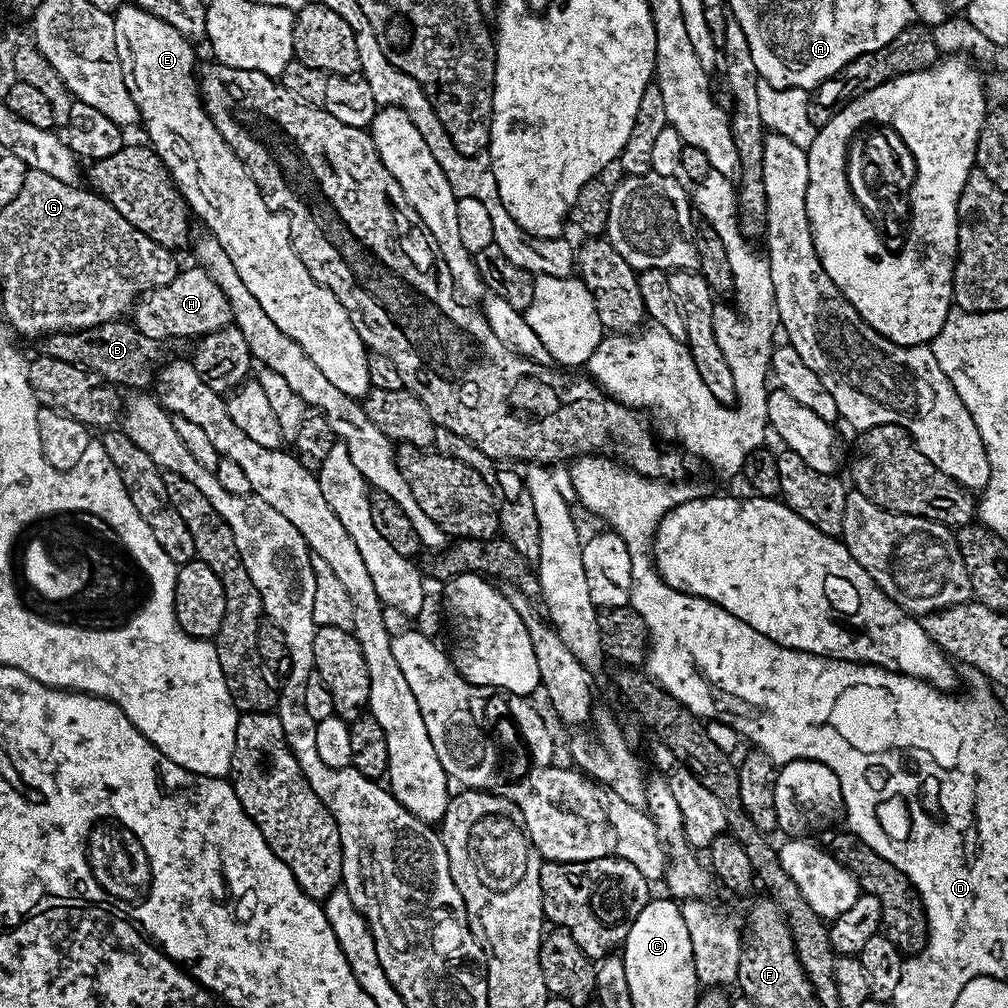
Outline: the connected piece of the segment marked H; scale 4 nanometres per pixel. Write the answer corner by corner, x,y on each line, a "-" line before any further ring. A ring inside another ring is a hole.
199,266
177,271
176,276
165,288
152,288
143,293
134,305
136,329
146,338
161,342
176,340
179,336
199,338
208,332
229,327
232,320
230,302
226,294
214,282
214,278

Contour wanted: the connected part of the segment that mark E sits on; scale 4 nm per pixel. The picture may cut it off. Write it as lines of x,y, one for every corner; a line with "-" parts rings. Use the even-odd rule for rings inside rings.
130,2
115,9
114,38
126,90
130,90
130,98
134,98
142,125
148,131
147,139
151,147
163,158
164,165
176,181
176,187
188,201
189,209
197,217
200,215
204,219
203,227
215,234
218,242
222,242
222,250
230,254
230,262
234,262
238,278
246,282
248,295
258,298
258,306
262,306
262,310
270,314
270,322
274,322
274,326
278,326
282,334
298,342
302,350
306,350
310,362
314,362
314,366
318,366
318,370
322,370
322,374
326,374
327,380
334,382
334,386
338,386
342,394
353,398
367,396
370,391
369,349
358,330
354,330
339,298
326,286
314,282
310,270
306,270
302,258
298,258
285,217
274,212
264,201
260,187
248,173
248,167
238,153
228,143
225,133
221,129
219,132
215,122
204,113
200,96
196,93
196,80
192,77
192,71
196,68
193,41
174,30
174,26
162,22
162,18
154,18
154,14
136,8

